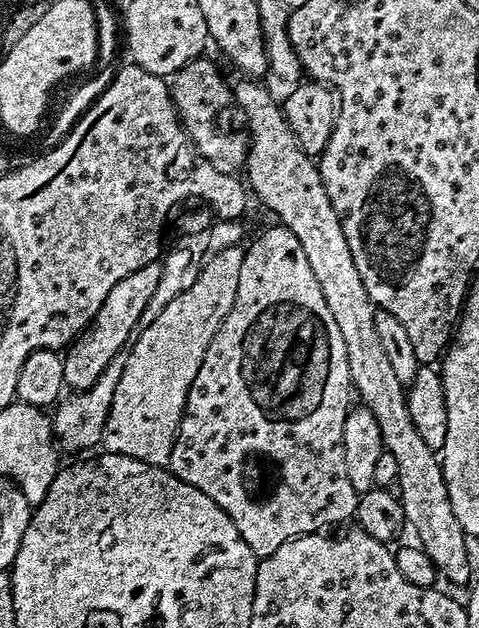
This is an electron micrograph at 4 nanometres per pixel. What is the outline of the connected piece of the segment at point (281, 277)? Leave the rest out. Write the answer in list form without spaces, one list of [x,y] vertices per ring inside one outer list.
[[[275,226],[262,232],[252,244],[247,244],[242,269],[238,273],[238,293],[234,297],[234,305],[230,305],[230,313],[226,313],[222,325],[214,333],[202,357],[202,365],[190,385],[167,465],[167,470],[186,481],[186,485],[202,489],[202,493],[206,493],[210,501],[214,501],[228,514],[238,533],[242,533],[242,541],[250,545],[257,560],[270,557],[270,553],[274,553],[274,549],[278,549],[286,541],[323,532],[328,529],[324,527],[331,523],[351,520],[356,513],[358,498],[354,485],[350,485],[350,473],[346,473],[344,452],[344,426],[350,410],[348,398],[353,398],[354,395],[350,365],[346,361],[346,341],[342,341],[342,333],[338,333],[338,325],[326,306],[326,297],[322,297],[322,285],[318,285],[318,277],[314,277],[314,269],[310,269],[310,261],[306,261],[302,241],[298,241],[298,237],[294,237],[288,227]]]

